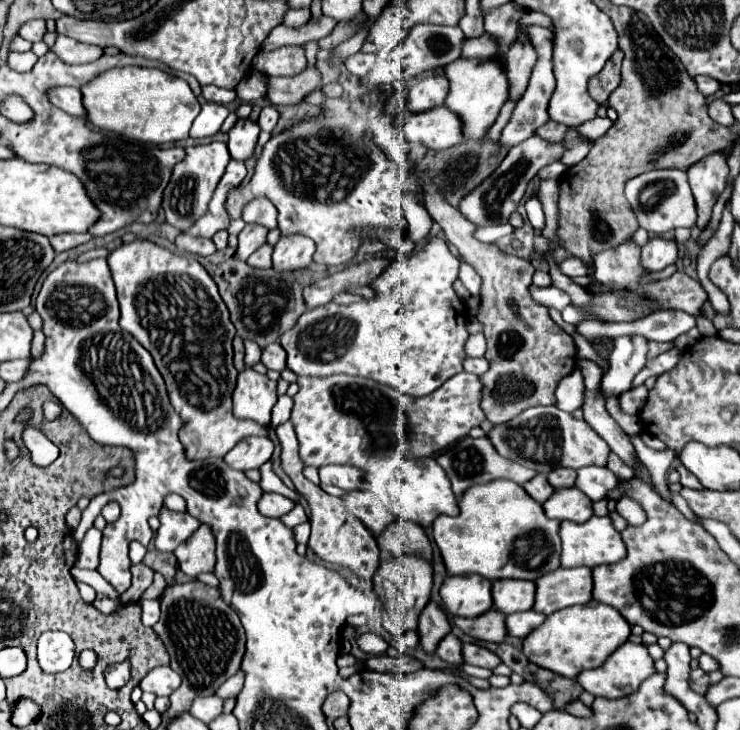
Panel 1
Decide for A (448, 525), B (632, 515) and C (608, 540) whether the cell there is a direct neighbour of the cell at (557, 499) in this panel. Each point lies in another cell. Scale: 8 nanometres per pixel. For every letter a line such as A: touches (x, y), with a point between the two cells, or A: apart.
A: touches (547, 516)
B: apart
C: touches (576, 522)

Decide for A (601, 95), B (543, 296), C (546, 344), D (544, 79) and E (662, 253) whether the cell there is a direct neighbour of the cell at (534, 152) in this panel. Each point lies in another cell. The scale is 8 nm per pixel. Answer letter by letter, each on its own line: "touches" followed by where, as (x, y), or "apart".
A: apart
B: apart
C: touches (466, 218)
D: touches (522, 141)
E: apart

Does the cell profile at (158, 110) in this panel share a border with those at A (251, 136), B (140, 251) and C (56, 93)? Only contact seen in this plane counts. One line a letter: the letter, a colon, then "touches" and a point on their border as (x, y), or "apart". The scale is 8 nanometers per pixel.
A: apart
B: apart
C: touches (82, 102)

